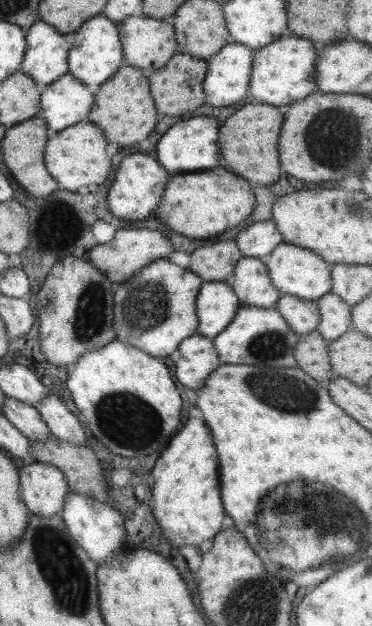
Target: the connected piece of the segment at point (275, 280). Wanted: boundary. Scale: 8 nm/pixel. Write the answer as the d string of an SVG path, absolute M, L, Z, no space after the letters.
M280 244L264 258L271 285L282 294L289 294L307 301L317 301L331 289L329 265L323 258L308 249L290 244Z

